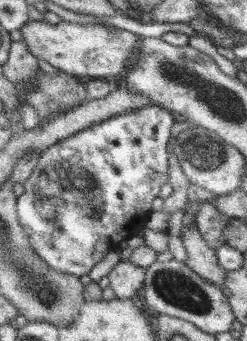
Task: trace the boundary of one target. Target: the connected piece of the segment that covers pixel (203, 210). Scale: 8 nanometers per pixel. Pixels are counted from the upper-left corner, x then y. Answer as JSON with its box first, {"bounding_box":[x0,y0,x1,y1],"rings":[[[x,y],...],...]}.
{"bounding_box":[195,201,231,251],"rings":[[[203,201],[199,206],[199,210],[195,216],[197,230],[201,234],[202,240],[216,251],[217,248],[227,245],[225,237],[223,237],[223,230],[227,226],[231,217],[221,213],[212,202]]]}

